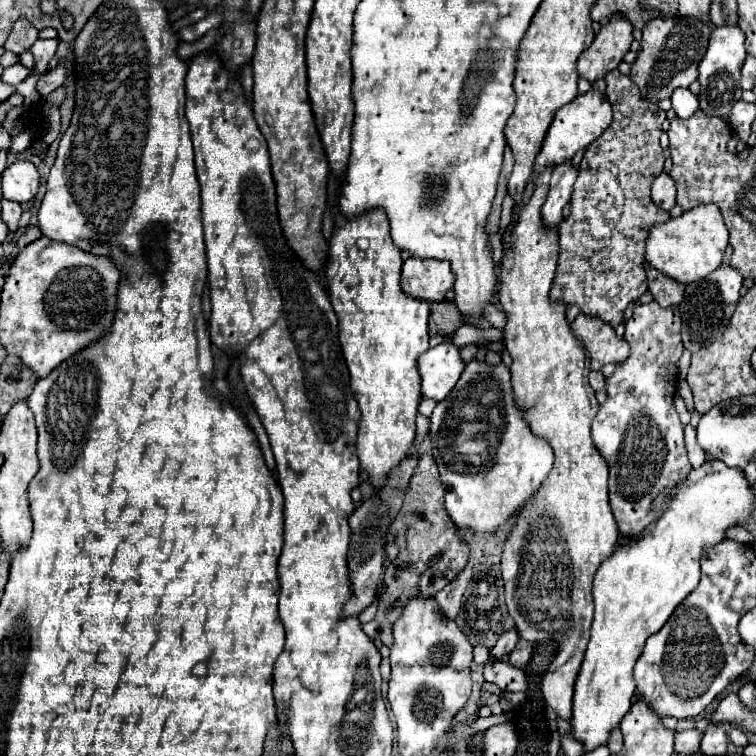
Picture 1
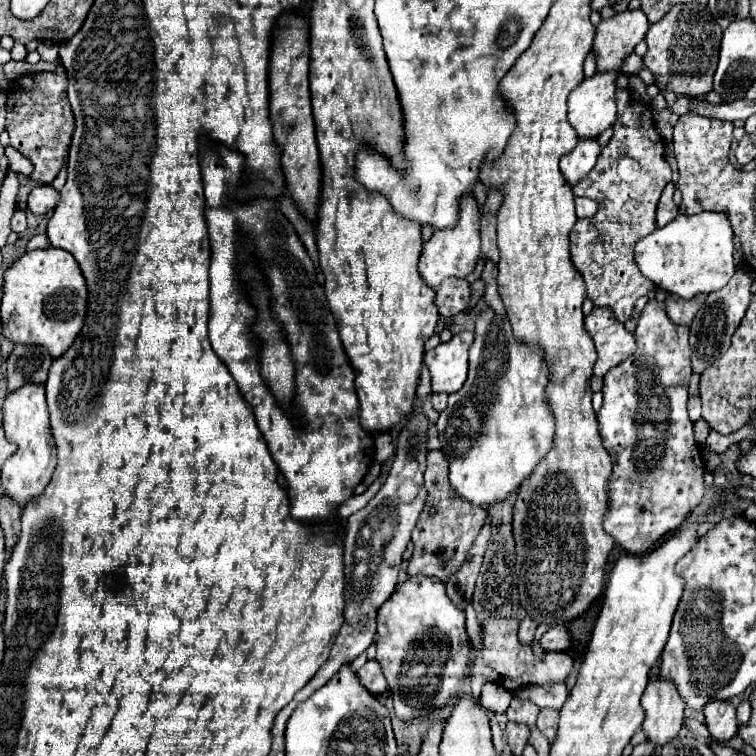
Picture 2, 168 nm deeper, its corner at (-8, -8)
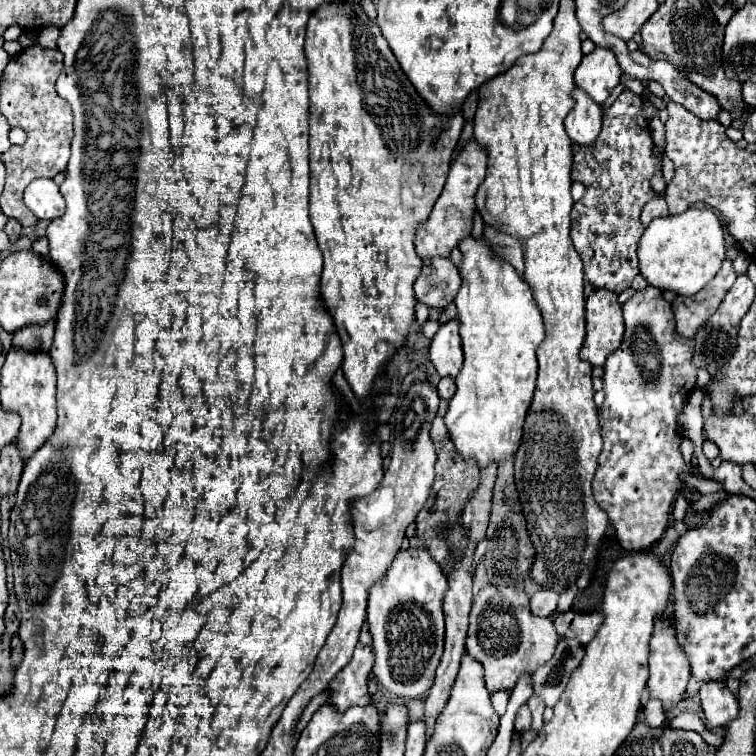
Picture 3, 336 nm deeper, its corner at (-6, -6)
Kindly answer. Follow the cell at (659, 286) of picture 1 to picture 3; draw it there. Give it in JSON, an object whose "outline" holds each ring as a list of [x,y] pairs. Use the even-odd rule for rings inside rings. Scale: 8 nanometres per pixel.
{"outline":[[[725,258],[721,270],[713,278],[713,282],[709,282],[709,286],[705,286],[693,296],[677,296],[677,300],[673,302],[677,332],[685,338],[695,338],[699,326],[705,324],[715,314],[717,306],[723,302],[735,278],[737,274],[731,266],[731,260]]]}

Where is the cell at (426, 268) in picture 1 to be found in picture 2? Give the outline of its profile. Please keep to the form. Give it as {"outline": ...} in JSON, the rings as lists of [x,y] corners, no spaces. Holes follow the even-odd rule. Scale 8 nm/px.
{"outline":[[[471,196],[463,198],[459,222],[453,228],[439,230],[431,236],[427,244],[423,244],[423,252],[419,258],[419,274],[425,280],[427,286],[433,290],[443,284],[447,278],[467,278],[469,272],[473,272],[477,258],[479,258],[479,214],[477,214],[477,202]]]}

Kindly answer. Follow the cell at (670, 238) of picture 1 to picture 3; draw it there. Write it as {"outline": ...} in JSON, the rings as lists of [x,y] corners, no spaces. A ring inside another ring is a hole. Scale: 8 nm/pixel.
{"outline":[[[689,208],[677,216],[665,216],[655,218],[647,228],[645,234],[639,240],[639,270],[641,276],[659,290],[671,290],[675,294],[693,296],[697,294],[721,268],[721,262],[725,260],[725,238],[723,238],[723,226],[717,218],[717,214],[709,208]]]}

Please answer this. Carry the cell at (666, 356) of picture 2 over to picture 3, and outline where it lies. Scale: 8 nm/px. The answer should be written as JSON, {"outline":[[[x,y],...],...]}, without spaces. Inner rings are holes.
{"outline":[[[647,286],[645,290],[635,292],[623,304],[623,318],[623,342],[605,362],[605,402],[599,408],[603,450],[599,454],[597,472],[593,478],[593,496],[607,512],[619,544],[625,550],[645,550],[653,546],[667,530],[673,502],[683,486],[683,482],[679,480],[679,472],[689,472],[679,452],[679,442],[683,436],[677,426],[677,414],[683,408],[687,394],[695,388],[697,366],[693,364],[693,340],[683,338],[675,332],[673,310],[671,304],[663,300],[661,290]]]}

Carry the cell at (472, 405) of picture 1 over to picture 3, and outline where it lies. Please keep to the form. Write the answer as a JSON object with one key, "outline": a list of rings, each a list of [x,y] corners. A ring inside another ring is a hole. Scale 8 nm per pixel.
{"outline":[[[467,236],[457,248],[463,256],[459,264],[461,290],[453,304],[459,312],[465,362],[457,374],[457,392],[449,402],[445,424],[459,454],[475,458],[483,468],[491,460],[511,458],[519,448],[537,380],[537,354],[517,348],[537,348],[545,338],[545,328],[531,288],[483,236]]]}

